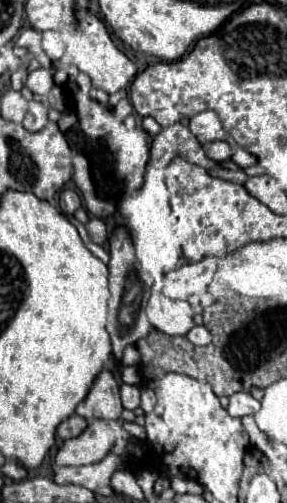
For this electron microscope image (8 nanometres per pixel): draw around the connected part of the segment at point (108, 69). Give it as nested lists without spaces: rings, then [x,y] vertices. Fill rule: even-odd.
[[[90,19],[90,27],[82,27],[82,43],[78,43],[74,47],[72,63],[80,71],[84,71],[86,75],[90,75],[92,85],[96,89],[102,89],[106,93],[116,93],[120,89],[126,89],[134,81],[136,71],[138,71],[138,67],[114,45],[114,41],[108,35],[104,23],[98,21],[98,19]]]

